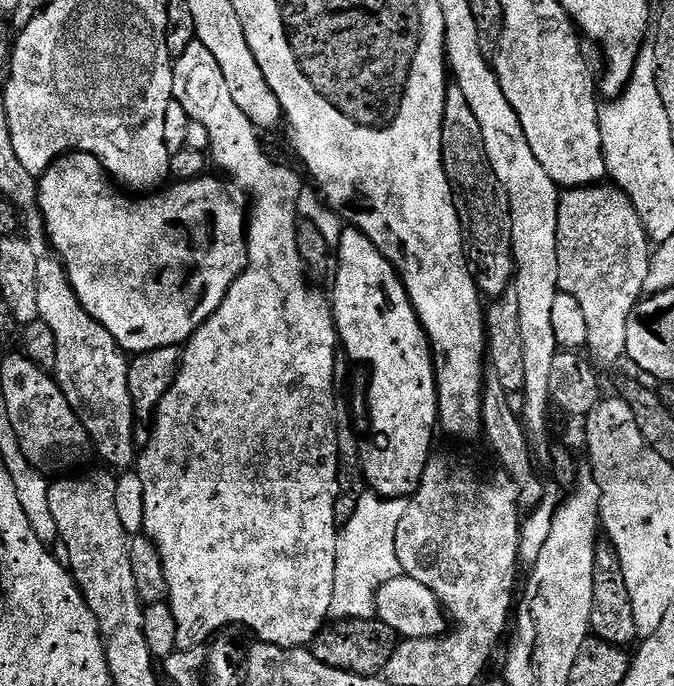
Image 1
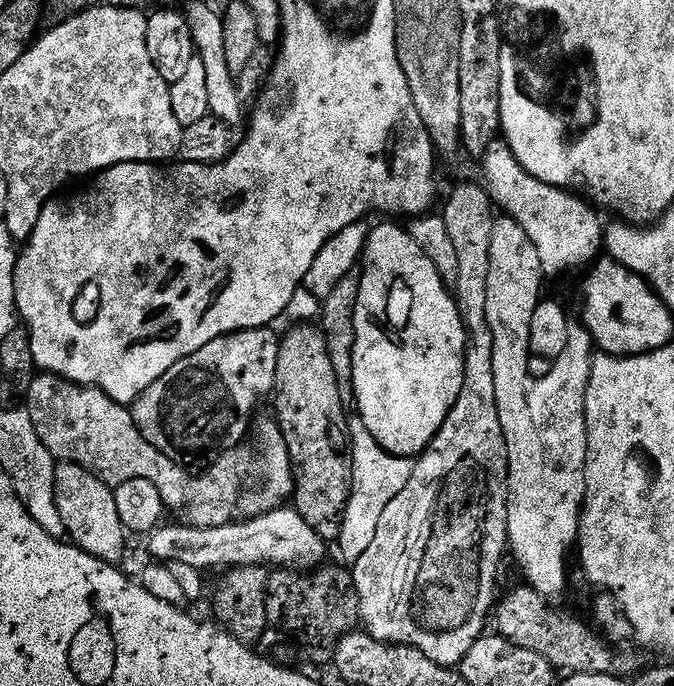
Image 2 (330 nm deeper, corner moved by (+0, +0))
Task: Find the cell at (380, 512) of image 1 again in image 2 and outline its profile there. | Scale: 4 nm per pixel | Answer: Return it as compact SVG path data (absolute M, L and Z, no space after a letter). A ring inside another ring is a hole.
M359 414L350 420L350 451L352 453L352 497L348 508L344 511L344 522L340 525L338 547L344 551L348 562L355 562L359 556L370 550L370 542L374 542L374 534L378 530L378 522L382 522L382 514L394 498L410 482L413 461L406 456L396 456L387 452L374 439Z

